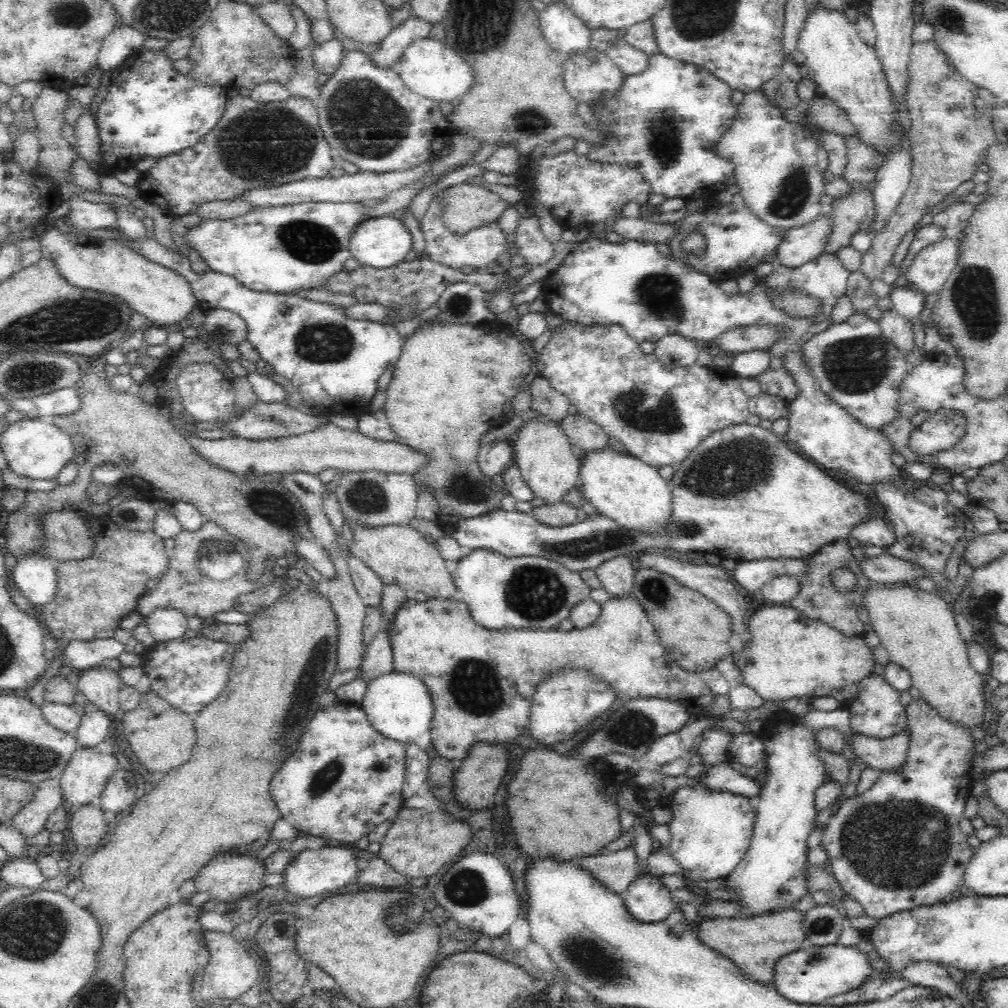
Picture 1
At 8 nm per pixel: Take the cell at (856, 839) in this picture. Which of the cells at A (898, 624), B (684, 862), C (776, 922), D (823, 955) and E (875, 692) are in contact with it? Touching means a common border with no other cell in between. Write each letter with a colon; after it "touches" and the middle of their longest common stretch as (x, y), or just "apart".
A: touches (942, 715)
B: apart
C: apart
D: apart
E: touches (906, 716)

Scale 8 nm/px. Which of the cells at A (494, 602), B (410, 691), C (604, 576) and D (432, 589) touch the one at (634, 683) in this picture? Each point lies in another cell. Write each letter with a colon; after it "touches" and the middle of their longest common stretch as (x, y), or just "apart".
A: touches (502, 627)
B: touches (427, 692)
C: touches (621, 597)
D: touches (443, 598)

